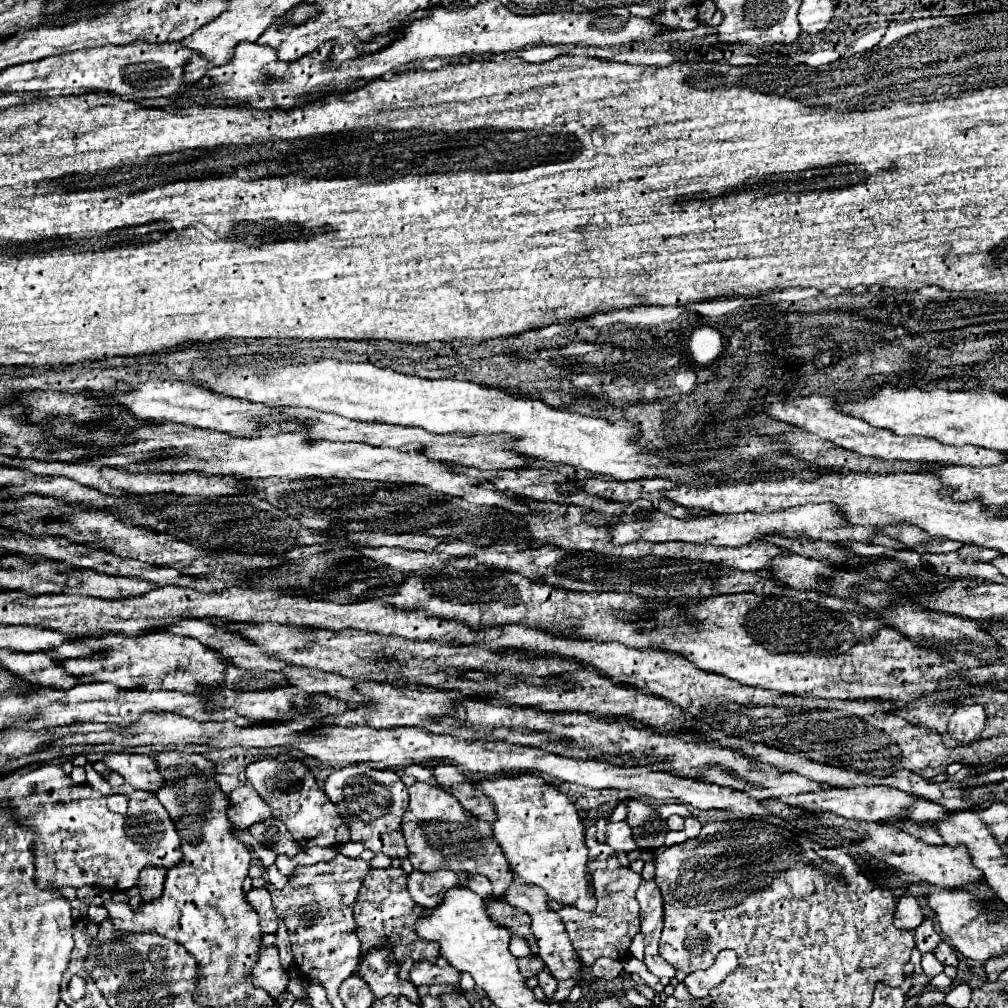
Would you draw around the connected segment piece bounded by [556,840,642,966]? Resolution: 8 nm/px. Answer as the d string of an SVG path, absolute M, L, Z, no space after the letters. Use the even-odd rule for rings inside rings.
M590 840L588 848L590 848L588 868L590 868L592 886L596 890L598 906L592 914L579 914L578 909L571 909L571 907L562 907L556 912L562 919L566 932L567 930L570 932L572 946L574 946L574 950L584 966L592 966L602 956L626 960L628 946L640 930L638 902L636 902L634 894L636 894L642 878L640 878L640 874L632 872L630 868L620 866L614 850L608 844L600 844L596 840Z

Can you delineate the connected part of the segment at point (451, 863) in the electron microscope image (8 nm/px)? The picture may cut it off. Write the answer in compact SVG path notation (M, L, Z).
M416 782L408 788L408 792L410 806L404 812L402 832L410 850L408 860L412 862L414 870L436 872L444 868L452 872L482 874L492 882L496 896L504 894L512 884L514 874L508 866L508 860L504 858L504 852L500 850L500 846L496 846L492 838L492 824L466 812L460 802L442 788Z

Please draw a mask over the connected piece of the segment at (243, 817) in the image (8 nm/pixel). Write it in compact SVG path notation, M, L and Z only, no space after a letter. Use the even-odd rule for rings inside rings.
M250 784L240 786L230 796L230 820L238 830L248 830L258 822L266 822L272 818L272 808L256 794Z

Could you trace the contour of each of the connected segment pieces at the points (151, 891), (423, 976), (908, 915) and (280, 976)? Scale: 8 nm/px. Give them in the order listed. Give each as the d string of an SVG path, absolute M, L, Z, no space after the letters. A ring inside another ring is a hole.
M144 868L138 876L138 890L140 890L140 898L142 902L150 902L160 898L162 890L164 890L164 878L166 878L166 870L164 868Z
M428 960L414 962L410 970L410 980L416 986L432 986L432 984L448 984L448 986L460 986L460 972L452 966L440 968L436 964L430 964Z
M904 894L904 896L898 900L896 914L894 914L894 924L896 924L900 930L914 930L916 926L920 926L922 920L924 920L924 914L922 914L918 902L914 900L914 896Z
M261 946L261 949L264 950L258 954L258 962L252 968L252 984L258 988L264 988L272 998L276 998L286 990L288 974L280 966L278 948Z

